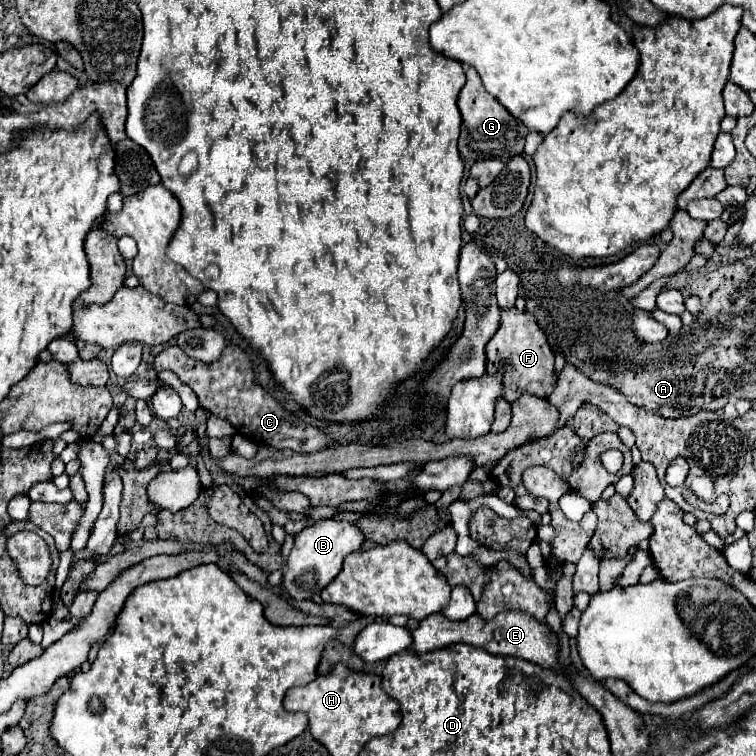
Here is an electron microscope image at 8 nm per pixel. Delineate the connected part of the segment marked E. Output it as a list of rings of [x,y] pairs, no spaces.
[[[503,612],[503,614],[495,616],[495,620],[491,620],[491,622],[485,622],[479,614],[473,614],[463,622],[451,622],[443,614],[431,614],[431,616],[421,620],[421,624],[411,632],[411,636],[413,636],[413,642],[411,642],[411,646],[407,650],[415,652],[415,654],[435,652],[439,648],[463,642],[463,644],[483,648],[483,650],[487,650],[491,654],[519,656],[519,658],[535,662],[535,664],[539,664],[543,668],[561,670],[557,666],[559,638],[547,626],[539,624],[537,620],[531,620],[531,616],[527,616],[525,612]]]

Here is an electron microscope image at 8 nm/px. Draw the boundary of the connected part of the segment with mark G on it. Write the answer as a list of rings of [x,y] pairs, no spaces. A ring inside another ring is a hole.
[[[473,66],[465,68],[467,82],[459,94],[459,110],[461,110],[461,134],[459,134],[459,152],[463,158],[469,160],[485,160],[485,158],[501,158],[509,160],[515,154],[523,152],[525,138],[529,130],[513,116],[483,88],[481,78]]]

